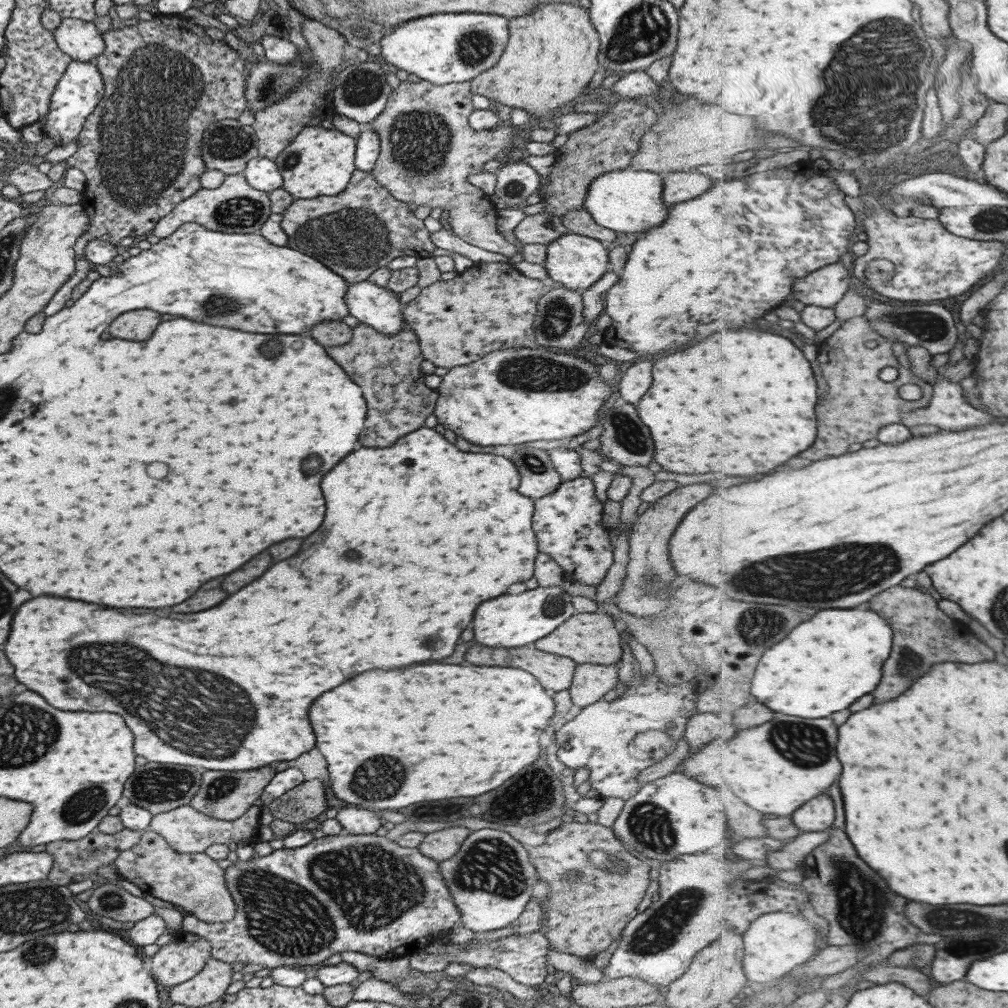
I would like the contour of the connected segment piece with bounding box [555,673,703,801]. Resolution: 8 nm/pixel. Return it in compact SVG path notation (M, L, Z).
M654 673L649 678L640 679L641 684L637 688L621 691L621 695L613 701L602 699L580 709L555 732L555 742L559 746L558 762L574 771L587 768L587 782L602 799L613 797L626 801L640 789L635 780L645 765L629 751L637 734L647 730L660 730L667 733L673 743L677 743L684 736L686 720L703 706L703 701L697 694L694 695L691 686L687 684L667 687Z

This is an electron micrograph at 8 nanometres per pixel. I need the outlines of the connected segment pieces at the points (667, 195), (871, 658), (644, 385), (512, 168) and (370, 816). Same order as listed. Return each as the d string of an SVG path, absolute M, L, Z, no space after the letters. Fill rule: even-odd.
M694 171L664 173L662 179L662 201L664 207L677 205L680 202L703 194L718 179Z
M821 610L813 620L809 622L803 622L801 626L797 626L789 638L785 638L783 642L779 642L777 646L773 646L771 650L765 652L765 656L762 655L761 662L758 663L757 672L753 677L753 696L757 698L760 703L763 702L765 706L769 706L771 710L775 712L781 712L781 714L787 714L787 716L801 716L801 718L827 718L831 716L833 712L841 712L845 708L849 708L851 704L855 704L861 696L865 694L871 694L879 682L881 682L881 676L883 676L883 664L885 660L888 660L891 656L891 648L893 648L893 630L889 626L889 622L885 618L871 610Z
M643 358L641 362L631 363L619 380L619 400L637 402L651 384L651 362Z
M510 161L495 171L494 194L507 208L520 207L540 186L537 171L521 161Z
M359 807L339 809L337 810L337 815L334 819L341 826L340 834L343 835L374 834L374 832L381 826L380 813L361 809Z

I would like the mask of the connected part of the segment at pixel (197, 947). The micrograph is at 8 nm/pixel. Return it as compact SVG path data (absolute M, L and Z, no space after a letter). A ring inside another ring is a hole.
M181 930L181 932L173 934L173 940L160 946L152 957L146 959L146 964L156 984L162 984L171 988L195 976L203 968L209 957L210 946L206 940L203 940L197 934Z

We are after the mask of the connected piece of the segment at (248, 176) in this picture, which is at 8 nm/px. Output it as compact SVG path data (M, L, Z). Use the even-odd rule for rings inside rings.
M259 155L245 163L241 174L249 186L266 193L282 185L280 171L277 170L274 161Z

